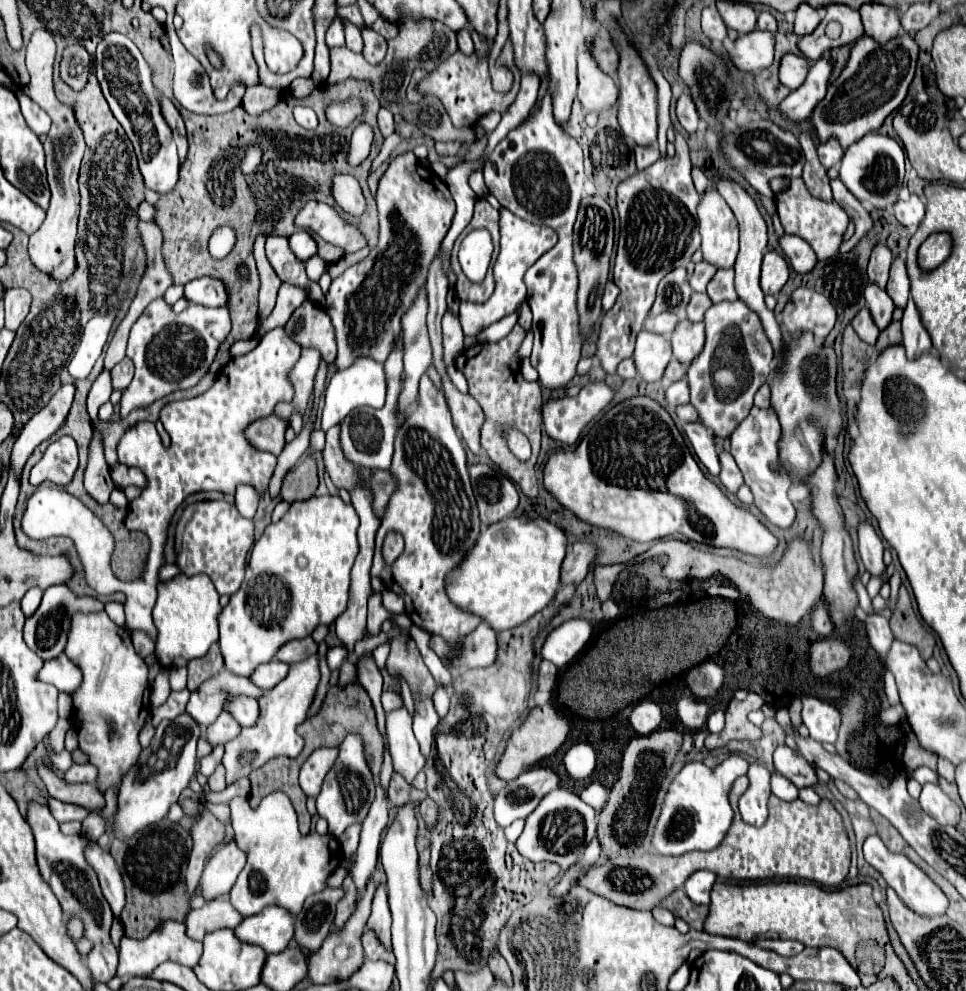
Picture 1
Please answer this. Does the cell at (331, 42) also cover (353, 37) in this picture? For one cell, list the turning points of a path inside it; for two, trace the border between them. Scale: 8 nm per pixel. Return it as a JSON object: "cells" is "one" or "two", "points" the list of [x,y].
{"cells":"two","points":[[342,19],[344,25],[345,45]]}

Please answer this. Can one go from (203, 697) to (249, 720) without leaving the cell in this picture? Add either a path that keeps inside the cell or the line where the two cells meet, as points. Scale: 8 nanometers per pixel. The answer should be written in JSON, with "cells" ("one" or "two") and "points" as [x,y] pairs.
{"cells":"two","points":[[224,711],[224,704],[225,699],[227,699],[227,695],[243,694],[257,699]]}

